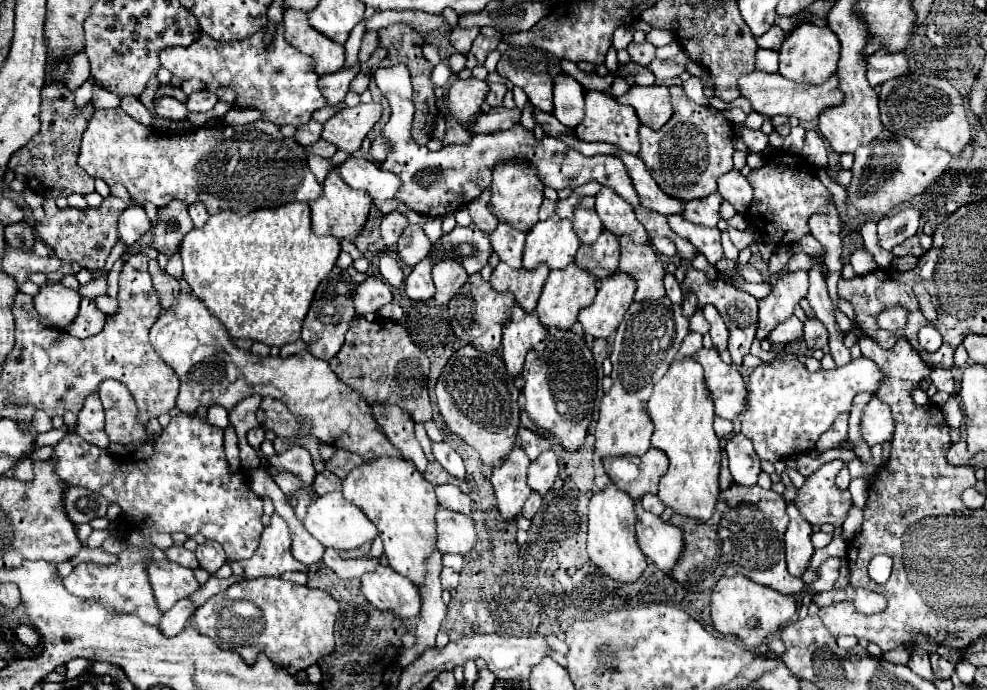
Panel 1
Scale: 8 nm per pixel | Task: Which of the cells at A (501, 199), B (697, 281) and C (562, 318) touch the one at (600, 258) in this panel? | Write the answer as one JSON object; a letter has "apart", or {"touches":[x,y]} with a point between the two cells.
{"A":"apart","B":"apart","C":{"touches":[586,271]}}

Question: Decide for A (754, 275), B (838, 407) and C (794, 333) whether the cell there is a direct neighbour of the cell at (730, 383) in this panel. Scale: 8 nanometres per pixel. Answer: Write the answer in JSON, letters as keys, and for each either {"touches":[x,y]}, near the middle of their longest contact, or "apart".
{"A":"apart","B":{"touches":[744,402]},"C":"apart"}

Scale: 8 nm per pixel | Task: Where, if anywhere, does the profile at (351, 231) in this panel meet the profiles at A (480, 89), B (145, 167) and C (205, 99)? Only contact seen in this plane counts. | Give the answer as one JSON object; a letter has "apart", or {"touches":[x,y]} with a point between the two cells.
{"A":"apart","B":{"touches":[318,196]},"C":"apart"}

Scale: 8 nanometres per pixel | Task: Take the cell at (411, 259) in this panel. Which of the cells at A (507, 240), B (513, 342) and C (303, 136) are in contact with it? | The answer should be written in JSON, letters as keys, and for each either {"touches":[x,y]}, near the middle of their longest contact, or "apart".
{"A":"apart","B":"apart","C":"apart"}

